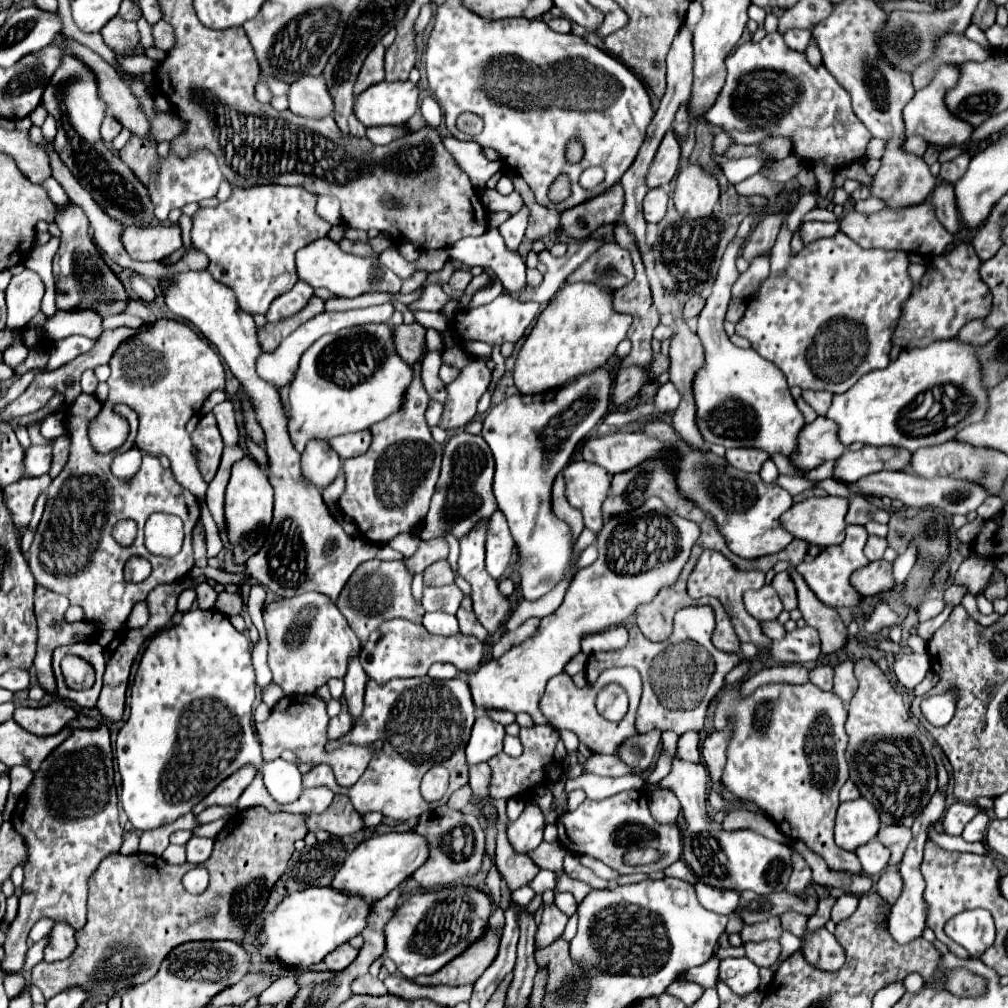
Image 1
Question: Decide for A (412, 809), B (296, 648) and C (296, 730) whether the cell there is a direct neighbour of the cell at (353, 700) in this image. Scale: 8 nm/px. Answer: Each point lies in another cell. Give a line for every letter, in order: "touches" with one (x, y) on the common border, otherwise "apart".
A: touches (363, 701)
B: touches (347, 665)
C: apart

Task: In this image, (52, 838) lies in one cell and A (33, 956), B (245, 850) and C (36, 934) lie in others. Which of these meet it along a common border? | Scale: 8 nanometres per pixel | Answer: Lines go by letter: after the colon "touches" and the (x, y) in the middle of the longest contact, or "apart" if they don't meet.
A: touches (24, 959)
B: touches (87, 888)
C: touches (36, 922)

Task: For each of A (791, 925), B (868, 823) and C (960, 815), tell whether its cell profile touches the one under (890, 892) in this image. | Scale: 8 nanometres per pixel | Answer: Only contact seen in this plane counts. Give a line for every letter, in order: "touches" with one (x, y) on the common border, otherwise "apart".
A: apart
B: apart
C: apart

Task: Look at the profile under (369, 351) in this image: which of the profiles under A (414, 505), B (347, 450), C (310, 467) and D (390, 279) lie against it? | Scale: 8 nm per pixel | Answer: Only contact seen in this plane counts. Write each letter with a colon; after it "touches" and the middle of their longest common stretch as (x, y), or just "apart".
A: touches (402, 403)
B: touches (348, 433)
C: touches (309, 441)
D: apart

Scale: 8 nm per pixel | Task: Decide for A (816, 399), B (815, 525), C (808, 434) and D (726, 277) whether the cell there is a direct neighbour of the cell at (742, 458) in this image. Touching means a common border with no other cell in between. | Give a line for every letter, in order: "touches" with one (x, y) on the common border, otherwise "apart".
A: apart
B: apart
C: apart
D: touches (752, 448)

